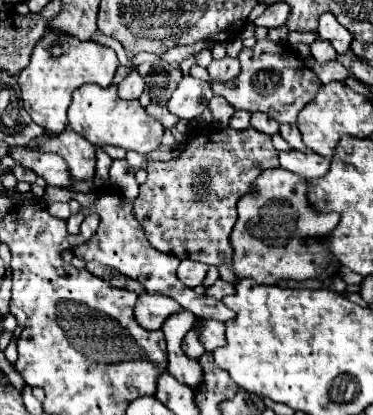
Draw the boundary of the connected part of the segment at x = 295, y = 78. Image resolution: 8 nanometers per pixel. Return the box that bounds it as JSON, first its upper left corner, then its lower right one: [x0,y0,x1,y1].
[212,28,322,124]

